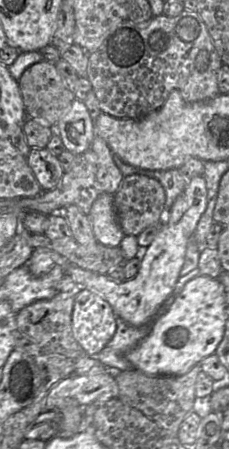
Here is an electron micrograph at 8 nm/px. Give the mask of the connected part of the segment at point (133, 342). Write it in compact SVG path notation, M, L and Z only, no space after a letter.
M117 317L116 322L117 329L114 336L98 354L94 355L115 374L133 368L126 355L149 334L153 323L135 326L120 317Z

